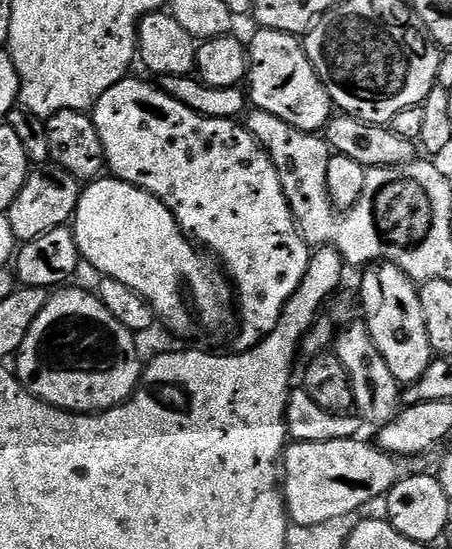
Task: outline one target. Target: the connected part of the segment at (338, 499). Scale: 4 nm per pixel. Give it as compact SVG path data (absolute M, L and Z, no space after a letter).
M362 438L337 440L336 442L297 442L285 449L280 460L280 491L286 502L286 515L291 525L307 530L317 523L345 515L355 515L373 499L386 497L397 484L409 476L421 476L427 471L425 455L394 456L379 448L377 443L365 444Z

